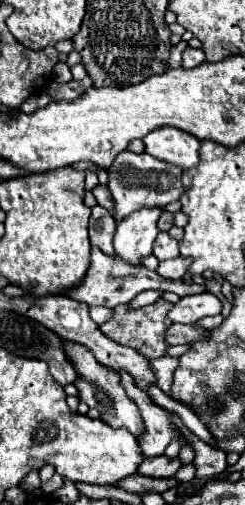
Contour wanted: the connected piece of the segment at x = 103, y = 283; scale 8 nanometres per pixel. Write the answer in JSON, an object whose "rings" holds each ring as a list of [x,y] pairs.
{"rings":[[[93,247],[93,249],[91,249],[91,267],[89,267],[89,271],[87,271],[87,275],[85,275],[85,281],[81,281],[81,283],[77,285],[77,289],[73,287],[73,289],[69,291],[69,297],[77,299],[77,301],[81,301],[81,303],[87,303],[87,305],[103,305],[103,307],[111,307],[111,309],[113,309],[113,307],[117,307],[117,305],[129,303],[137,293],[141,293],[141,291],[145,291],[145,289],[173,291],[173,293],[177,293],[179,297],[205,291],[201,285],[195,285],[195,283],[193,283],[193,285],[185,285],[181,279],[177,279],[177,281],[165,279],[165,277],[161,277],[159,273],[149,271],[149,269],[142,265],[129,265],[129,263],[121,261],[117,255],[111,257],[111,255],[101,253],[101,249]]]}

